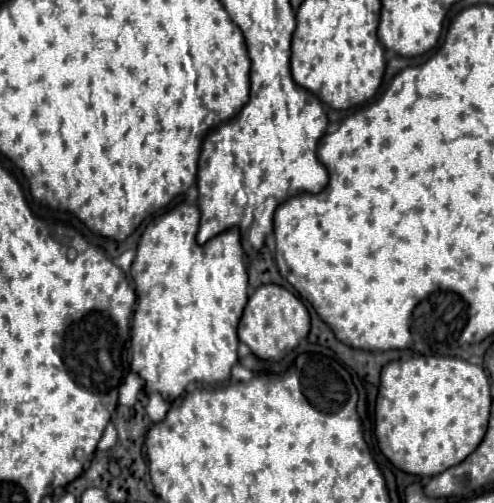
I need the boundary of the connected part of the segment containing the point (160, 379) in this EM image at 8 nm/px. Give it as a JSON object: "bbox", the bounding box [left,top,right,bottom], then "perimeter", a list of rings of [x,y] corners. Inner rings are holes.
{"bbox":[130,203,248,403],"perimeter":[[[180,203],[172,211],[156,217],[154,223],[148,223],[148,227],[144,229],[140,243],[138,243],[136,259],[134,259],[132,269],[130,269],[130,277],[134,279],[136,291],[138,291],[138,303],[136,303],[136,313],[134,313],[134,321],[132,321],[132,371],[144,379],[144,393],[146,395],[160,393],[166,403],[174,403],[178,397],[182,397],[182,393],[186,391],[186,387],[190,383],[214,385],[214,383],[228,381],[232,367],[238,363],[238,343],[240,343],[238,341],[238,317],[242,317],[242,305],[246,305],[246,297],[248,297],[248,273],[246,265],[244,265],[244,251],[240,245],[240,233],[238,233],[238,229],[230,229],[226,233],[216,235],[212,241],[208,241],[206,245],[200,247],[196,243],[199,219],[198,207],[186,205],[186,203]]]}

